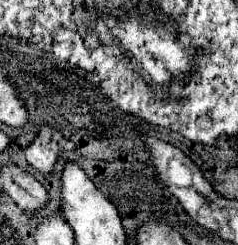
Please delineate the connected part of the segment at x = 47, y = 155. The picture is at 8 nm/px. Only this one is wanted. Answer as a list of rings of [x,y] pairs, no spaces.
[[[43,125],[37,139],[29,147],[25,147],[23,153],[37,171],[41,171],[43,175],[49,175],[53,173],[53,167],[59,155],[71,149],[75,149],[71,141],[67,141],[59,131],[53,131],[49,125]]]

